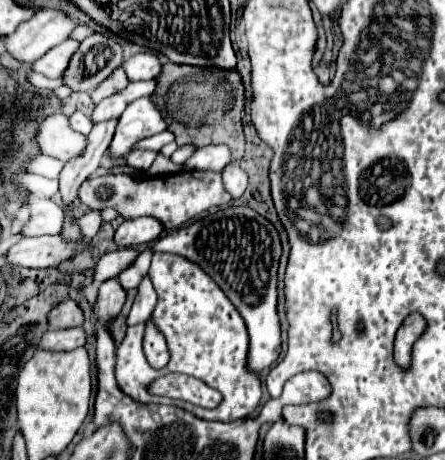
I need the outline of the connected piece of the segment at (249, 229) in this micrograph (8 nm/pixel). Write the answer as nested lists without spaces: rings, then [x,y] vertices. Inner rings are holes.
[[[226,207],[194,221],[188,227],[164,233],[152,247],[154,251],[176,253],[196,263],[226,293],[248,329],[248,371],[258,373],[278,359],[282,341],[276,313],[276,271],[282,247],[278,231],[266,217],[248,207]]]

